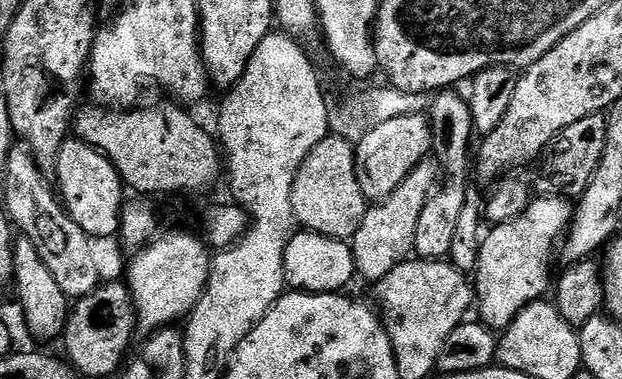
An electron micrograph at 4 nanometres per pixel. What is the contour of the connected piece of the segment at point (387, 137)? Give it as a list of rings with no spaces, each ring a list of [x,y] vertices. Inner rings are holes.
[[[409,113],[388,120],[369,132],[363,140],[354,143],[355,163],[357,164],[357,184],[369,200],[389,196],[405,176],[432,153],[431,123],[422,113]]]

